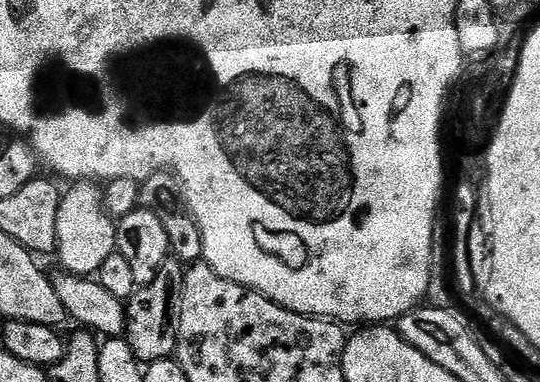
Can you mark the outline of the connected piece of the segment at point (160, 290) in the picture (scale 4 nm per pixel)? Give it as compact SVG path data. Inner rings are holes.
M169 258L149 285L138 288L128 298L126 306L125 338L143 365L168 360L177 348L177 319L181 309L184 266L176 258Z

